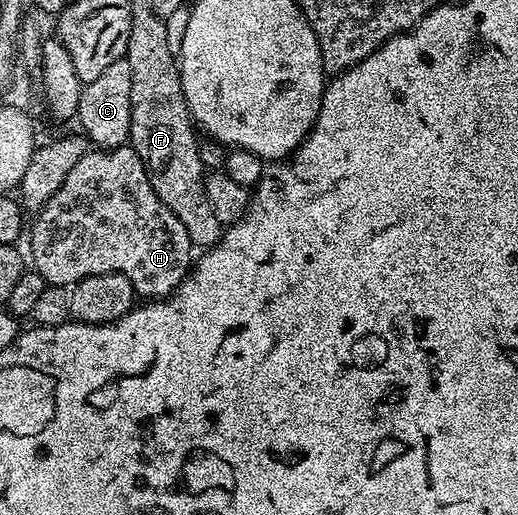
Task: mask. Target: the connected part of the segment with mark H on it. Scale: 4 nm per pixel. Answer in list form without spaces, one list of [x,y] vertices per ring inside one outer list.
[[[131,146],[123,148],[110,148],[107,150],[89,150],[82,158],[78,158],[78,162],[74,162],[74,170],[70,170],[70,174],[66,174],[66,182],[62,182],[62,186],[58,186],[58,190],[50,197],[47,202],[40,207],[40,211],[35,213],[33,222],[30,224],[30,232],[32,228],[32,264],[31,267],[44,279],[45,285],[65,285],[71,286],[77,284],[82,278],[93,276],[94,274],[110,274],[117,272],[126,278],[130,278],[132,288],[136,291],[137,297],[140,298],[167,298],[176,291],[176,287],[188,277],[190,269],[194,264],[194,245],[192,239],[188,236],[186,226],[182,226],[182,222],[174,213],[165,206],[158,198],[158,194],[154,194],[154,186],[150,186],[150,178],[148,171],[144,168],[142,158],[138,158],[138,154]]]

